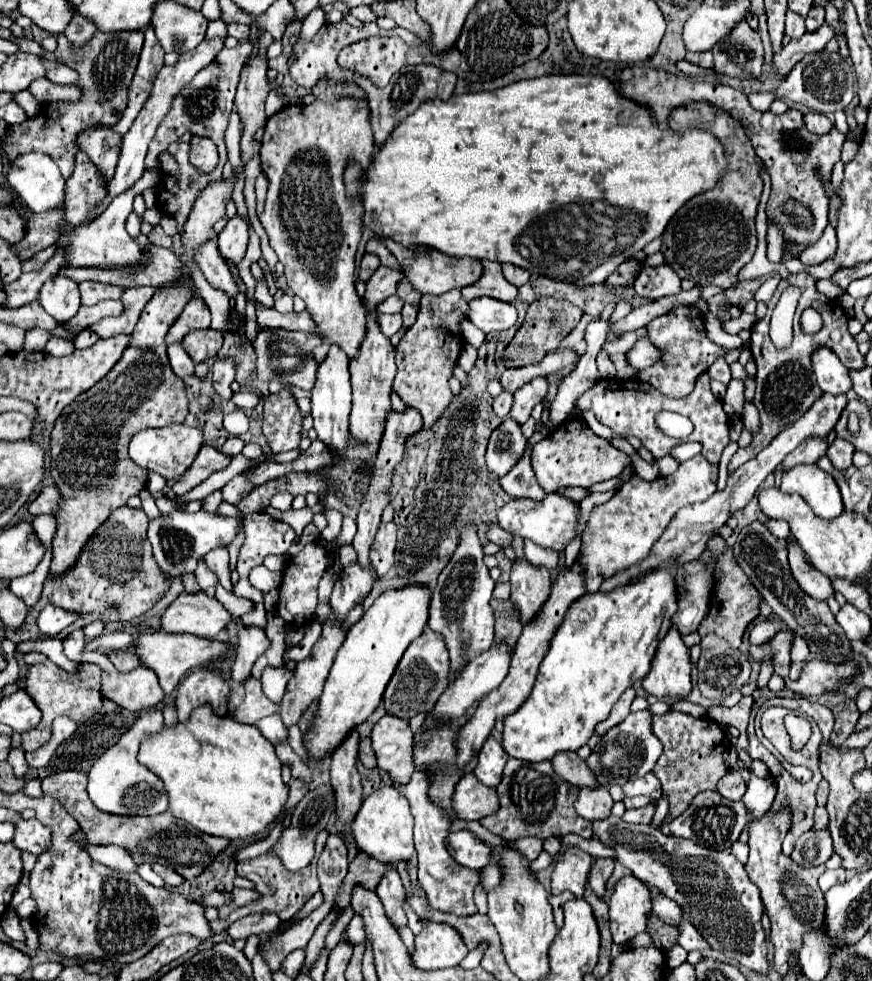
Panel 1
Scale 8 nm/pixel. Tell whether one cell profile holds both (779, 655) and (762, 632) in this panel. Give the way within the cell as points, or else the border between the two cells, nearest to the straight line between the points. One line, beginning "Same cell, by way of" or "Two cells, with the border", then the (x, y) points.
Two cells, with the border (750, 644), (761, 645), (772, 639), (780, 631), (781, 625), (779, 623), (768, 620)

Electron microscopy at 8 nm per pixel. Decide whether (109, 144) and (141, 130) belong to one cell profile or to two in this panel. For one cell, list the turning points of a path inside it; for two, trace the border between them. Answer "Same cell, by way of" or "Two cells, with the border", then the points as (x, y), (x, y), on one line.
Two cells, with the border (108, 183), (112, 180), (112, 177), (114, 177), (116, 167), (118, 166), (120, 153), (122, 152), (123, 136)

